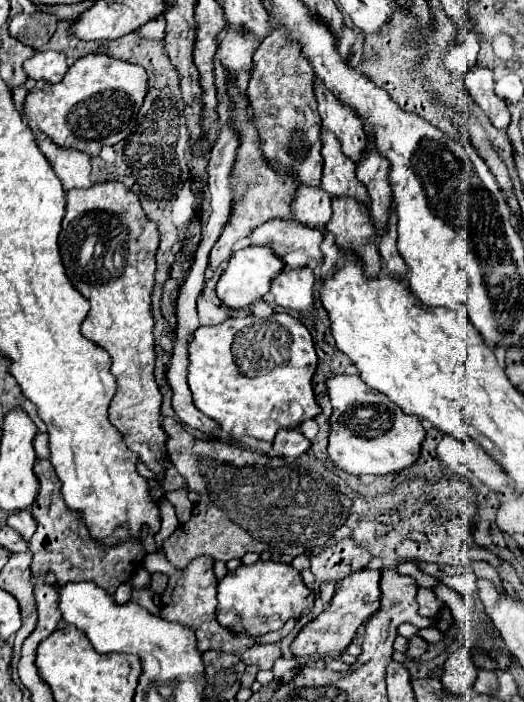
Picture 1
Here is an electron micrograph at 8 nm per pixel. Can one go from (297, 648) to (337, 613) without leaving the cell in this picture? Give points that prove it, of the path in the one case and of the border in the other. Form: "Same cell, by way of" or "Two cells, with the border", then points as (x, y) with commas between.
Same cell, by way of (307, 631)

